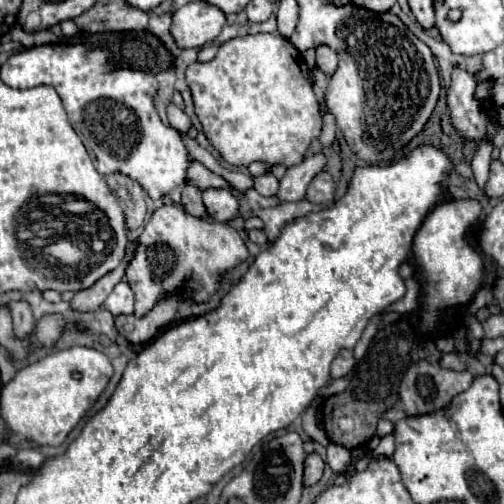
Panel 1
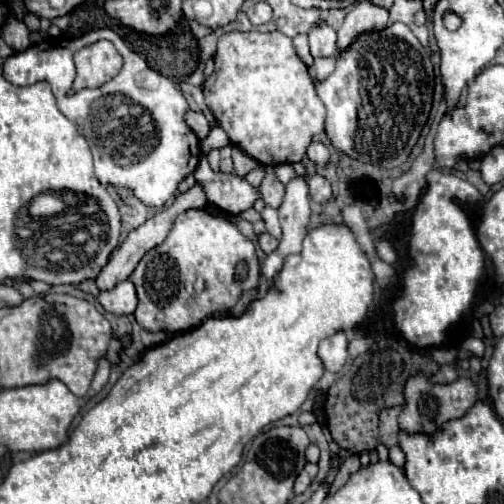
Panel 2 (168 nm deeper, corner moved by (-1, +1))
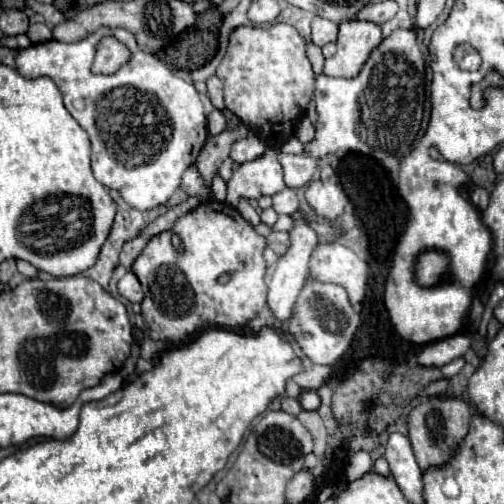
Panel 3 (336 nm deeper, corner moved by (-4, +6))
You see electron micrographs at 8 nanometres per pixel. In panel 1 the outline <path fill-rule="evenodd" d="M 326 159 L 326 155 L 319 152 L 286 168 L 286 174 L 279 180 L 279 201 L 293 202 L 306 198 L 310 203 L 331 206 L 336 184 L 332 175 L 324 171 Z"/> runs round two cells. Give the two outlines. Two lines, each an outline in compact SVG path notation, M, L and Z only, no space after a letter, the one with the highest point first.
M323 152L301 159L300 163L286 168L286 174L279 180L277 198L280 202L305 199L308 184L324 170L327 157Z
M326 171L320 172L312 178L312 182L308 184L305 198L310 203L324 206L331 206L334 202L335 182L330 173Z

